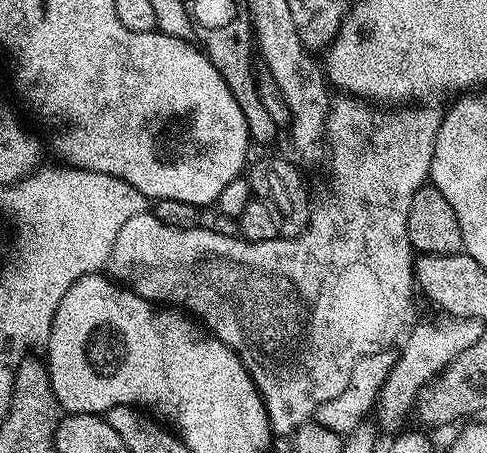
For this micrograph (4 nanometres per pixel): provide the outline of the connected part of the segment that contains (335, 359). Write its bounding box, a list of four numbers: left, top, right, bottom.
[108,96,443,435]

